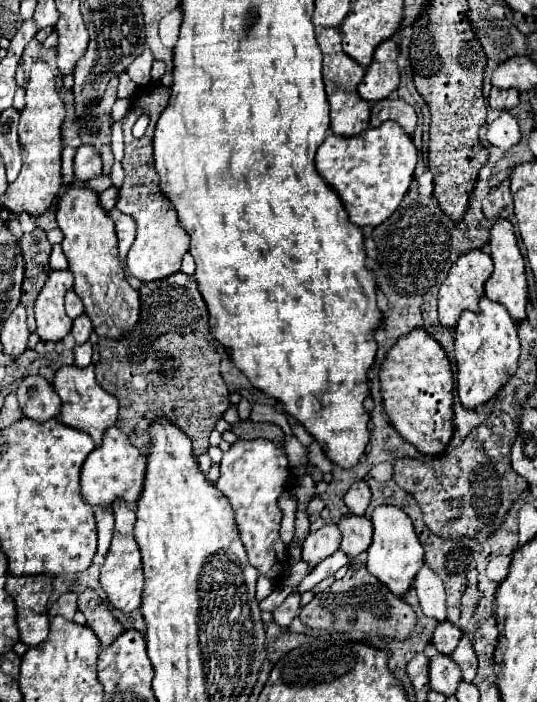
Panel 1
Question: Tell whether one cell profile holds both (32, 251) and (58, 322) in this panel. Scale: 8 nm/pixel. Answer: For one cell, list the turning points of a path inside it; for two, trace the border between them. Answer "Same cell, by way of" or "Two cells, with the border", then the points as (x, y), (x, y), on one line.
Two cells, with the border (36, 332), (36, 319), (34, 316), (35, 301), (37, 295), (39, 294), (39, 291), (43, 288), (44, 282), (47, 280), (50, 270)

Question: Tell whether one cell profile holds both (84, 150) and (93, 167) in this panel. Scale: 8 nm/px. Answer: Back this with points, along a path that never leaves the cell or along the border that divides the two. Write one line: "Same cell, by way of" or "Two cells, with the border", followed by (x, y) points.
Same cell, by way of (80, 167)

